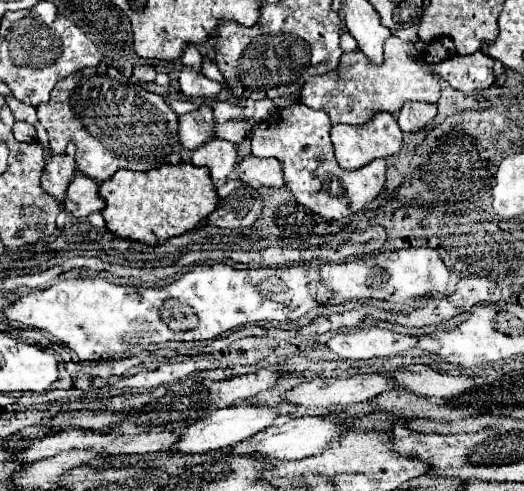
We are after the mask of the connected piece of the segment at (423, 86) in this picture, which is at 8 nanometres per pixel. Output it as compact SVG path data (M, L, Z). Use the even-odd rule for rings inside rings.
M397 33L385 43L385 65L369 65L361 51L343 53L339 67L333 73L317 75L303 85L301 103L311 109L321 109L329 115L331 123L345 123L361 127L373 119L379 111L397 115L407 101L437 103L441 95L441 83L437 73L427 63L421 63L423 45L417 41L403 41Z

